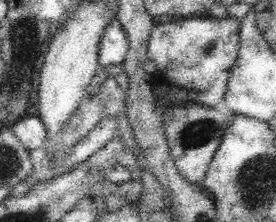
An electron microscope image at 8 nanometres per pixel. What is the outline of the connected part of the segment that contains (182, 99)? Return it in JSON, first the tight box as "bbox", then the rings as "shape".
{"bbox":[148,17,240,121],"shape":[[[197,17],[174,18],[170,23],[155,25],[148,42],[148,59],[153,61],[156,71],[151,75],[152,86],[157,98],[161,121],[173,104],[199,104],[213,107],[221,103],[231,76],[231,69],[236,63],[240,47],[240,21],[233,17],[225,19],[197,19]]]}

